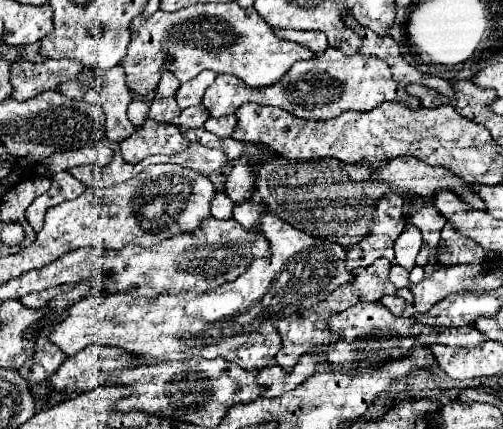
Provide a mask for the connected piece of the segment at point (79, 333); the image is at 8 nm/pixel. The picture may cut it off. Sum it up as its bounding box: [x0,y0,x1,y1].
[50,200,358,370]

